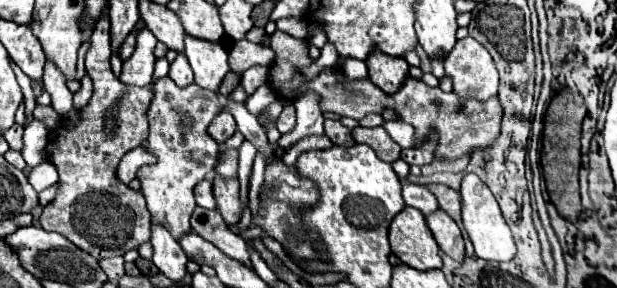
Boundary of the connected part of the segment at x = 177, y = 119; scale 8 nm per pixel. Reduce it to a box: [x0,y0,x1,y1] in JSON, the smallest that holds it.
[138,76,222,240]

